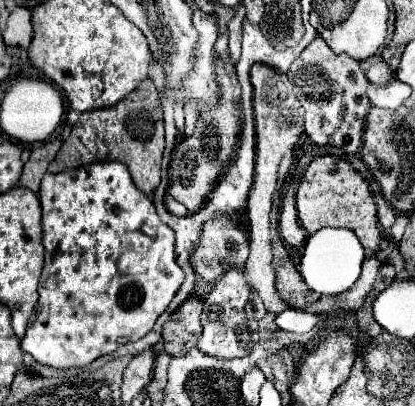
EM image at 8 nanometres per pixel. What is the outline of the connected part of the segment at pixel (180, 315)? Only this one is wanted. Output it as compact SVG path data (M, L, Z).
M189 295L163 325L163 341L165 341L163 349L169 355L173 357L185 355L191 347L197 345L203 331L201 311L203 311L203 301L195 295Z

